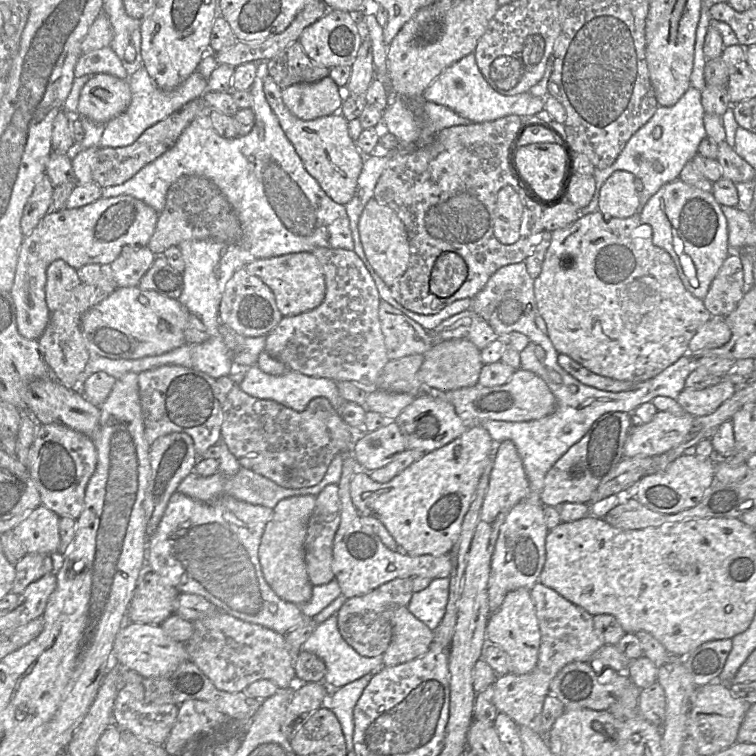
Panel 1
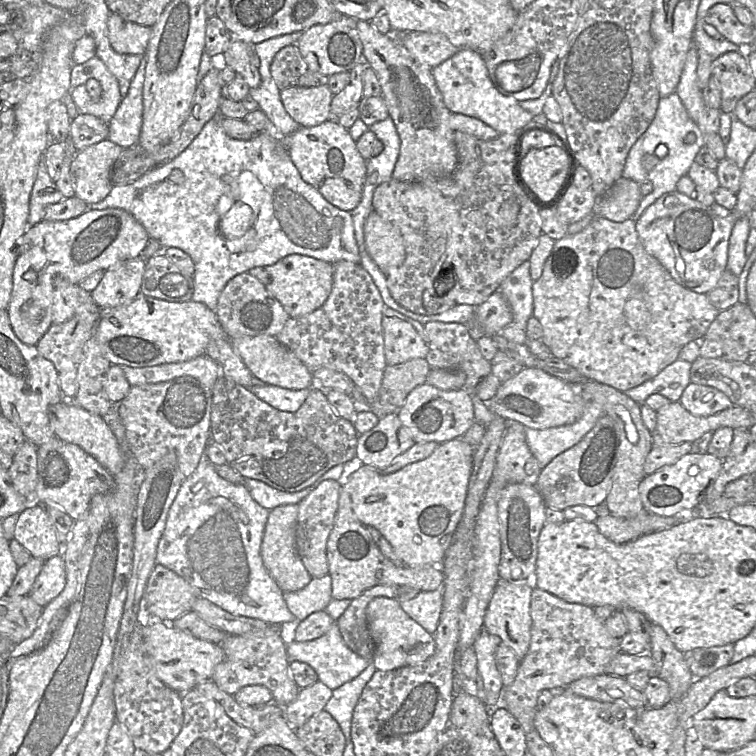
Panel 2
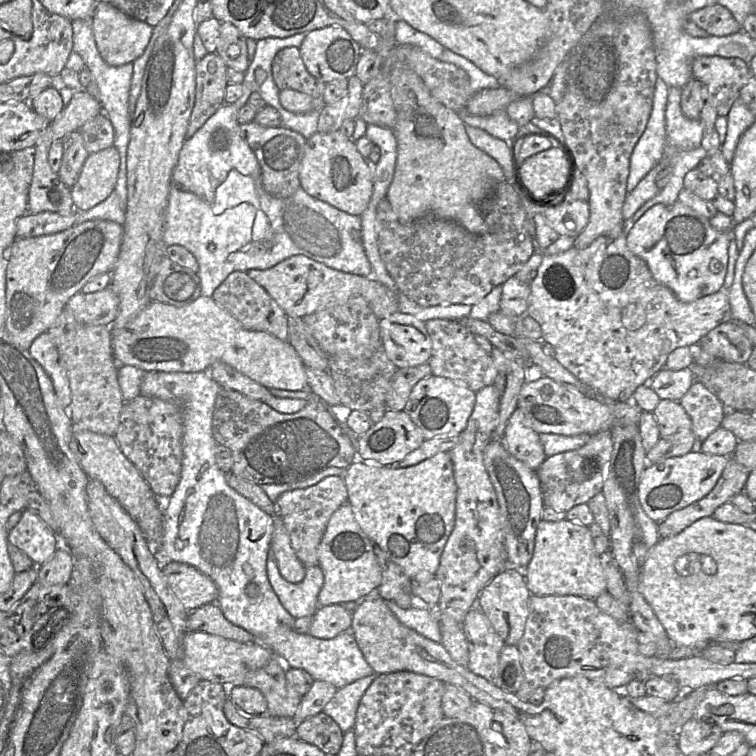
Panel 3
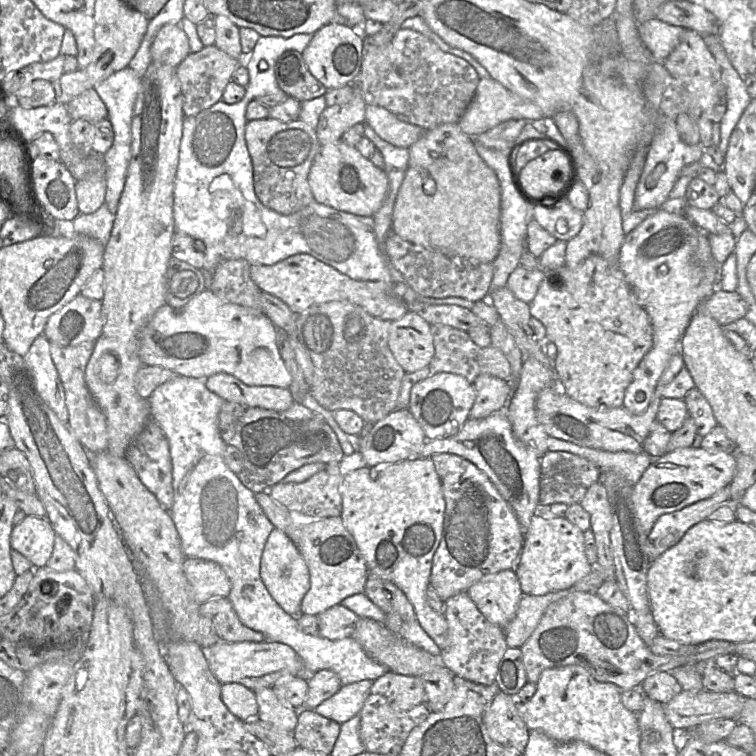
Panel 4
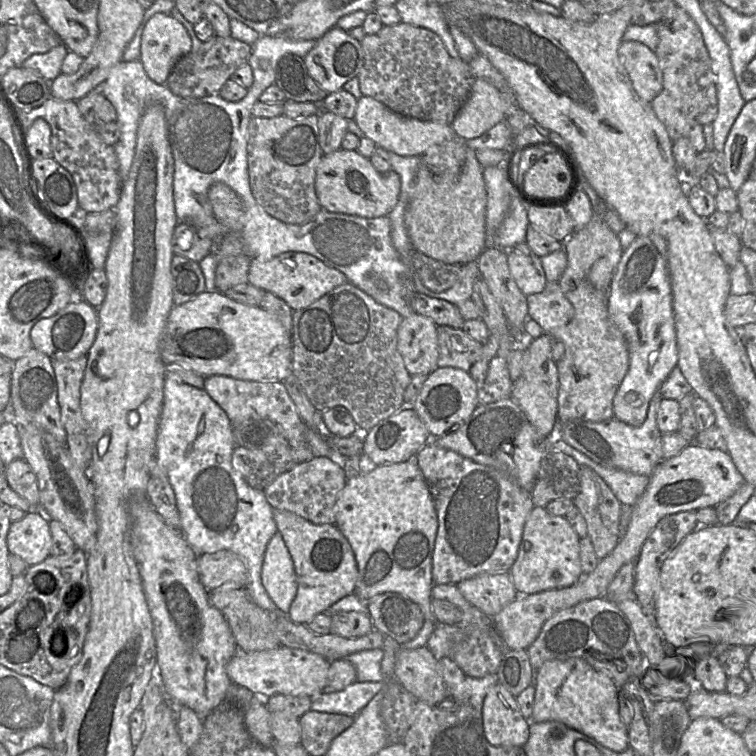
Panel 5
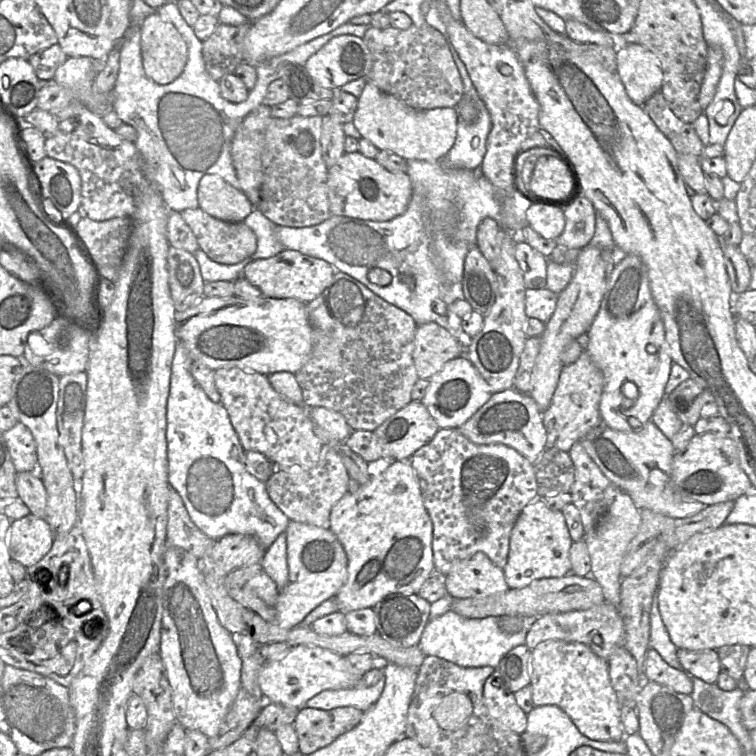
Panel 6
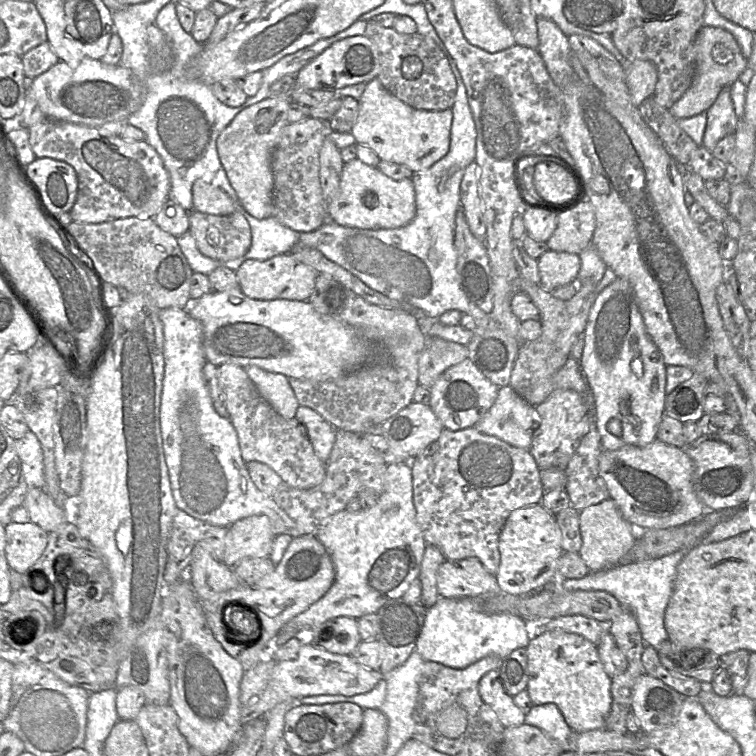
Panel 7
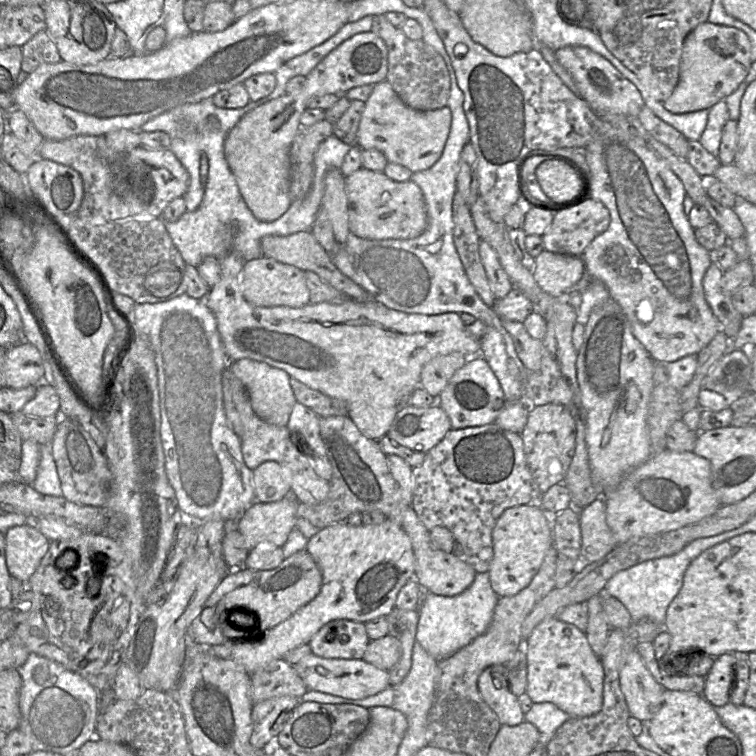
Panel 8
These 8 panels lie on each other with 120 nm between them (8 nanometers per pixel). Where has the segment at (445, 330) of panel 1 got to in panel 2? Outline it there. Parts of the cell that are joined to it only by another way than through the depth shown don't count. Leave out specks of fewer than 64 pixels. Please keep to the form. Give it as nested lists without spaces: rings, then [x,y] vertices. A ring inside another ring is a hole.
[[[495,291],[476,306],[474,316],[485,334],[490,336],[500,333],[513,321],[511,309],[500,291]]]

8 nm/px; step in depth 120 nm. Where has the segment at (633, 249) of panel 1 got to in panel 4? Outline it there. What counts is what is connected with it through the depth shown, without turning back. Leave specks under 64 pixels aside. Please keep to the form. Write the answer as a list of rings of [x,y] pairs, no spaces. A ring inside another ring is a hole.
[[[591,255],[575,268],[564,265],[556,269],[544,269],[543,273],[536,296],[529,304],[529,311],[531,317],[545,327],[546,342],[552,342],[557,347],[553,363],[555,382],[559,389],[587,407],[622,406],[625,390],[635,368],[653,345],[653,331],[649,316],[637,302],[617,259]],[[716,288],[697,308],[716,320],[721,326],[744,318],[747,305],[738,292],[727,292]]]

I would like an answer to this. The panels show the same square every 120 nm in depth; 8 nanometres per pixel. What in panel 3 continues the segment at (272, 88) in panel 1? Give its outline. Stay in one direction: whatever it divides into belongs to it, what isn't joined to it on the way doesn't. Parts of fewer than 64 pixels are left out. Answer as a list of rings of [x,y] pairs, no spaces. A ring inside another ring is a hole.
[[[220,23],[216,52],[228,68],[245,73],[249,66],[246,37],[231,23]],[[340,130],[329,132],[329,133],[321,133],[316,131],[313,135],[306,138],[304,156],[302,158],[300,170],[299,170],[299,180],[303,190],[307,192],[310,196],[317,198],[318,200],[321,200],[323,202],[326,202],[343,212],[346,212],[351,215],[360,216],[366,210],[371,199],[372,190],[373,190],[373,175],[374,172],[373,172],[372,163],[369,161],[368,158],[364,158],[360,154],[360,152],[356,148],[355,142],[351,138],[348,138],[345,135],[343,135]]]

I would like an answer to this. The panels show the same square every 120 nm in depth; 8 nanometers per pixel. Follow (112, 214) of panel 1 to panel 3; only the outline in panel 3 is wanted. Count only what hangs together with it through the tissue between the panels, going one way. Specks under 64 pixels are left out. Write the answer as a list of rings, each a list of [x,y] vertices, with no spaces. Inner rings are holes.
[[[88,220],[50,235],[16,238],[6,249],[5,330],[13,342],[28,350],[34,339],[46,332],[62,313],[67,301],[97,275],[111,273],[119,256],[123,226],[109,220]]]

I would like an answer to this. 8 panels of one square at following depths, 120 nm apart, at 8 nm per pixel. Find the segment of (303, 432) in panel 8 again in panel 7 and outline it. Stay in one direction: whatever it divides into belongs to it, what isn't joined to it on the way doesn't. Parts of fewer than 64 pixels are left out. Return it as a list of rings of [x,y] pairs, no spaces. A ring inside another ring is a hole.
[[[299,405],[295,418],[306,428],[316,456],[326,464],[335,442],[336,429],[313,409]]]

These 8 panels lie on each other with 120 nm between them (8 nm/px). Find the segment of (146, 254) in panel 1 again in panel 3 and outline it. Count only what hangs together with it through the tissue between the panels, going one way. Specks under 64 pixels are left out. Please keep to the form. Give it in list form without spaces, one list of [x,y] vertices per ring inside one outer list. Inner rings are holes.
[[[111,286],[88,294],[79,291],[67,301],[65,310],[80,324],[109,326],[118,314],[119,298]]]

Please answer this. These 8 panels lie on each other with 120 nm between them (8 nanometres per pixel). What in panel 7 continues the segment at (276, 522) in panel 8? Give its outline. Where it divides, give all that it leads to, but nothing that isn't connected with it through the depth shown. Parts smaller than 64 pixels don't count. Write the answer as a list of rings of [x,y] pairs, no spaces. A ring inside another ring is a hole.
[[[253,515],[228,527],[223,563],[234,568],[241,560],[269,557],[276,535],[266,515]]]

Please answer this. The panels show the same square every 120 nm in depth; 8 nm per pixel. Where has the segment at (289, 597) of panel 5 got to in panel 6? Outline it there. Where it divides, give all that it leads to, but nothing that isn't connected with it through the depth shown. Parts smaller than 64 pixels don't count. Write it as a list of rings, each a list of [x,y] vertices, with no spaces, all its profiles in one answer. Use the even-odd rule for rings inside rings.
[[[285,532],[281,533],[265,551],[260,567],[275,582],[279,594],[287,585],[289,574]]]

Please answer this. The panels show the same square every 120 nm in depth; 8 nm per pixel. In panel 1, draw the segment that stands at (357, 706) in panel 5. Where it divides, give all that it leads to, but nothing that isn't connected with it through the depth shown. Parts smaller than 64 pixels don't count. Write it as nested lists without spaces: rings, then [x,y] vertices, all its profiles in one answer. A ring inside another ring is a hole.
[[[369,673],[338,689],[332,689],[323,706],[330,709],[338,719],[344,735],[347,753],[353,751],[354,707],[372,676],[373,673]]]

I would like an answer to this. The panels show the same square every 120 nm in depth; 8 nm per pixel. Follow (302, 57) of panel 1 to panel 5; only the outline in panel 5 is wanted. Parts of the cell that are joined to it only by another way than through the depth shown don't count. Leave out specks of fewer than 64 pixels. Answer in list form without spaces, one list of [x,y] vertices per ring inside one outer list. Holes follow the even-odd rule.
[[[295,54],[284,55],[277,64],[276,85],[283,91],[286,100],[322,104],[327,92],[309,75],[304,58]]]

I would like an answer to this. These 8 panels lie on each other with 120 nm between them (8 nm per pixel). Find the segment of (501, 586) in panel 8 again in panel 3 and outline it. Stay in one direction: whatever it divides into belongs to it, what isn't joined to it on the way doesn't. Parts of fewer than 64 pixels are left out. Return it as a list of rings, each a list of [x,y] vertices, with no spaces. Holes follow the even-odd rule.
[[[565,519],[539,522],[533,555],[523,576],[529,592],[536,596],[574,595],[594,600],[607,587],[602,557],[595,551],[589,527]]]

